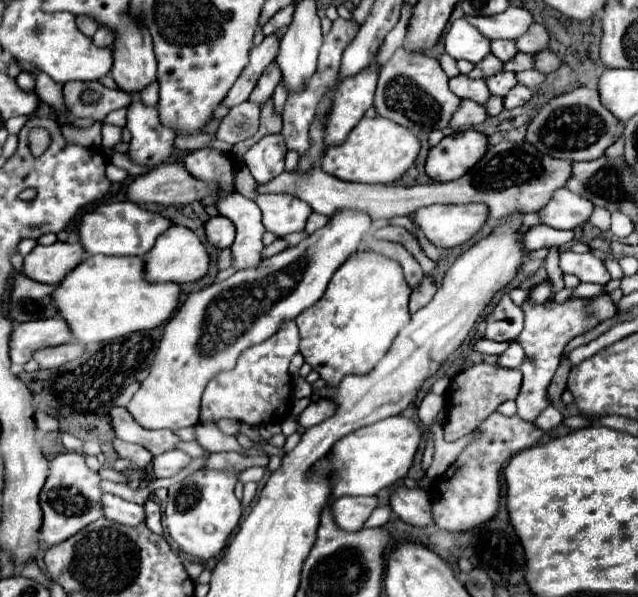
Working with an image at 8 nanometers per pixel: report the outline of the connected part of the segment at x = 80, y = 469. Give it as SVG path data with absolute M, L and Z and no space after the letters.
M77 452L59 454L49 462L49 476L39 494L39 504L43 510L43 524L39 534L49 546L67 540L69 536L77 534L81 528L103 516L101 490L97 484L99 484L99 474L89 470L85 458Z

